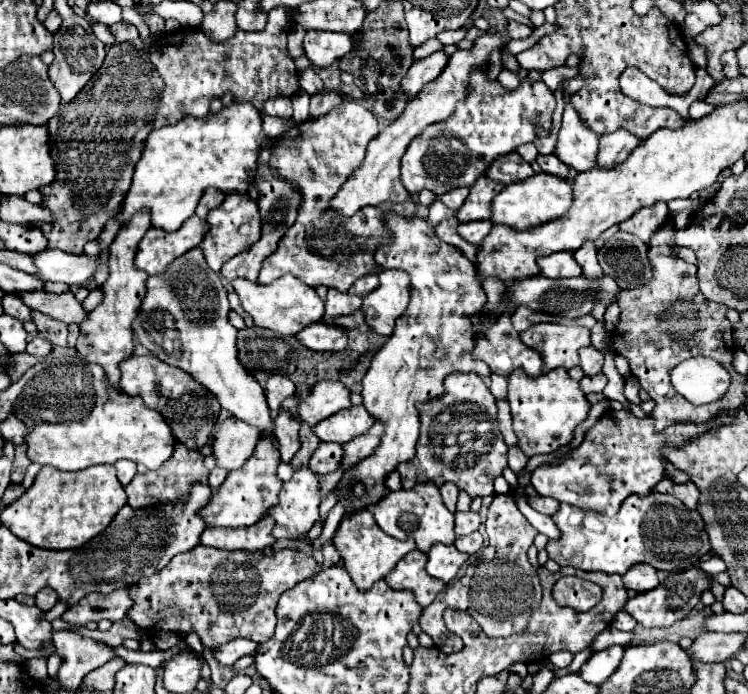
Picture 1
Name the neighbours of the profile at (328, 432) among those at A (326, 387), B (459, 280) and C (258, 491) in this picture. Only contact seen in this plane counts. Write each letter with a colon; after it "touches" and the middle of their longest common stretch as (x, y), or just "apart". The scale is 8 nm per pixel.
A: touches (332, 415)
B: touches (368, 413)
C: apart

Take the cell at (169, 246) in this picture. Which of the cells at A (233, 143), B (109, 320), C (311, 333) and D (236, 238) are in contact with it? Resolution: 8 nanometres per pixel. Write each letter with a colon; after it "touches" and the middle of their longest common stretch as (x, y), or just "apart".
A: touches (171, 231)
B: touches (136, 253)
C: apart
D: touches (207, 232)

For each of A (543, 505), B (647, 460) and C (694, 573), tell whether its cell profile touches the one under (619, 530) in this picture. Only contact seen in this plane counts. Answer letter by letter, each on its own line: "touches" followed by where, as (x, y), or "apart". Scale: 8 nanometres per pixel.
A: touches (557, 510)
B: touches (604, 513)
C: touches (682, 570)

